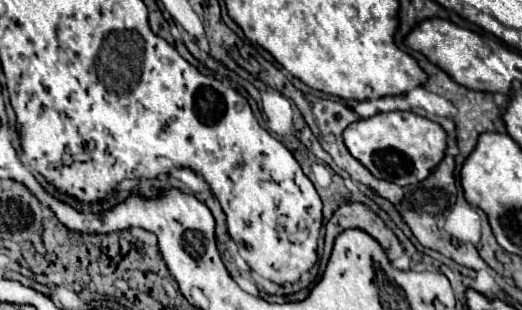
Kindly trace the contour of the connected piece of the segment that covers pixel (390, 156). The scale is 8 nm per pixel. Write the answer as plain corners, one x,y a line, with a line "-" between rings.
409,110
377,112
371,118
361,118
343,130
343,140
351,156
359,160
375,178
389,180
397,186
425,180
445,154
443,128
437,122

